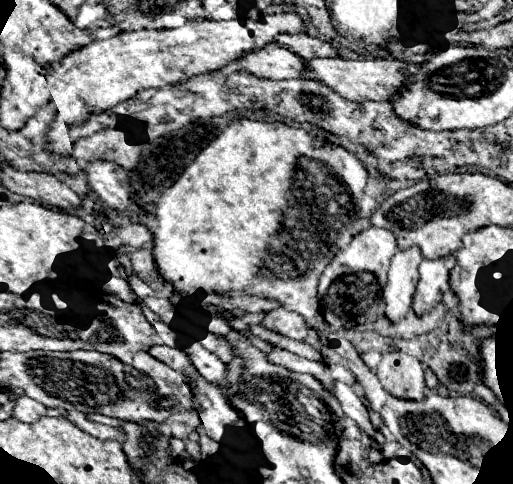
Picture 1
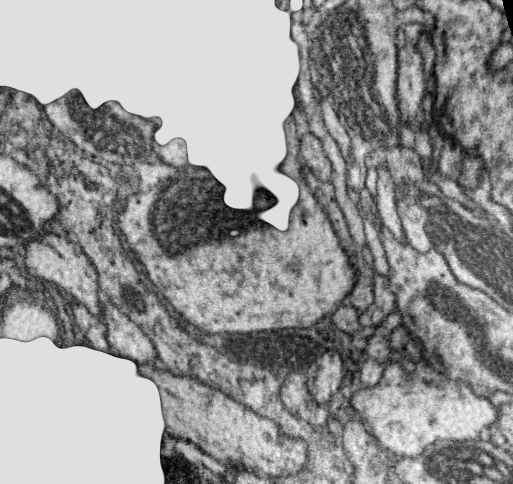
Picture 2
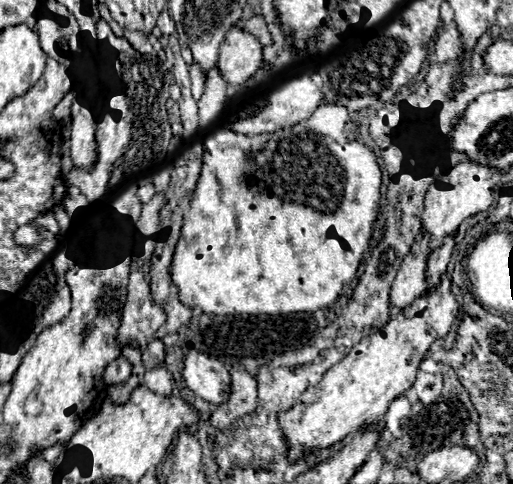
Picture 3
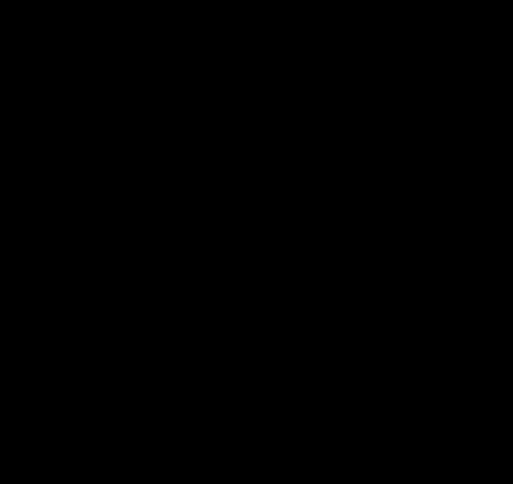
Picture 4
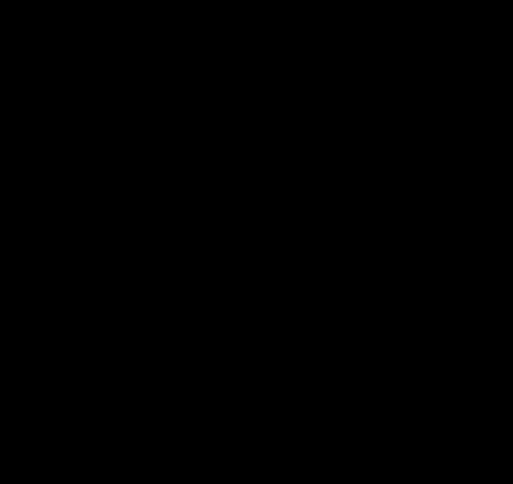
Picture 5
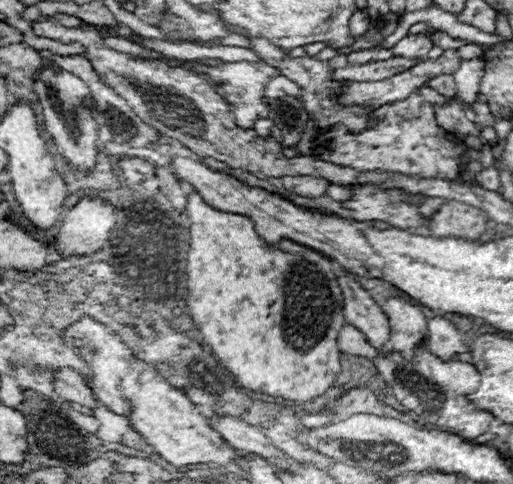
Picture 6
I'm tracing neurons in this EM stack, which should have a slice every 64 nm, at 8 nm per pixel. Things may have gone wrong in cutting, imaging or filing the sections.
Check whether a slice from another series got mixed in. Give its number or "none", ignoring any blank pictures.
none

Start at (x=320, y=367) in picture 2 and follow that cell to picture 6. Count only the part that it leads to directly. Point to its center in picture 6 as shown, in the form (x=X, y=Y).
(x=89, y=222)

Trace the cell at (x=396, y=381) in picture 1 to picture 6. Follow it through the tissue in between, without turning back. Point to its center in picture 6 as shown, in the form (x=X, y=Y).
(x=456, y=221)

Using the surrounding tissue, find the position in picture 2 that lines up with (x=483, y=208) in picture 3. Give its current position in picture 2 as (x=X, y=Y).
(x=31, y=277)

